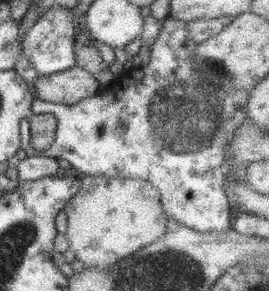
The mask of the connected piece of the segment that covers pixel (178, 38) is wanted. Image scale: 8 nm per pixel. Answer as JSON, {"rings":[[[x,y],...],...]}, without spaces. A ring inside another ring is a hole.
{"rings":[[[166,17],[160,21],[162,28],[156,37],[155,43],[150,47],[151,60],[148,65],[141,68],[134,68],[128,66],[126,73],[121,73],[109,86],[97,91],[93,97],[87,97],[75,103],[73,105],[60,105],[57,103],[46,102],[43,100],[35,99],[31,105],[31,111],[35,114],[50,113],[55,116],[56,119],[56,134],[55,139],[51,146],[43,151],[39,151],[33,146],[27,144],[27,121],[23,119],[19,123],[20,127],[20,139],[22,140],[22,149],[25,150],[27,156],[37,155],[45,157],[63,158],[69,161],[81,176],[107,176],[111,178],[139,178],[147,180],[155,186],[159,191],[161,206],[163,206],[163,212],[167,214],[168,219],[175,219],[181,222],[183,225],[190,227],[197,231],[197,233],[213,233],[213,231],[219,231],[219,233],[225,233],[231,229],[231,214],[234,211],[230,202],[230,198],[227,196],[226,189],[224,187],[227,177],[231,172],[231,166],[233,166],[233,157],[231,157],[231,138],[235,136],[235,130],[241,126],[241,122],[245,121],[247,116],[246,107],[251,97],[250,91],[243,89],[243,91],[223,91],[221,87],[215,87],[215,85],[207,84],[207,81],[203,81],[203,77],[199,75],[199,71],[195,71],[192,63],[195,63],[194,50],[197,44],[189,37],[187,33],[187,22],[179,21],[171,17]]]}

